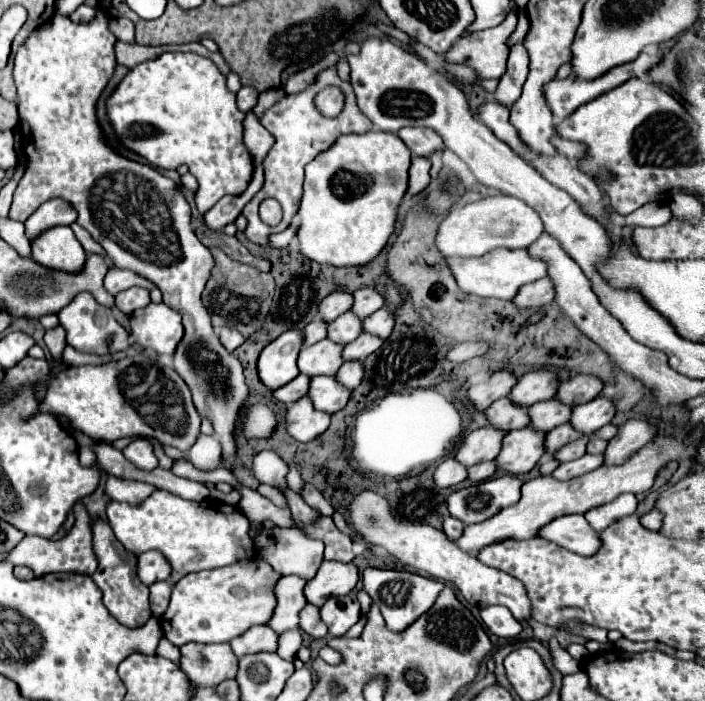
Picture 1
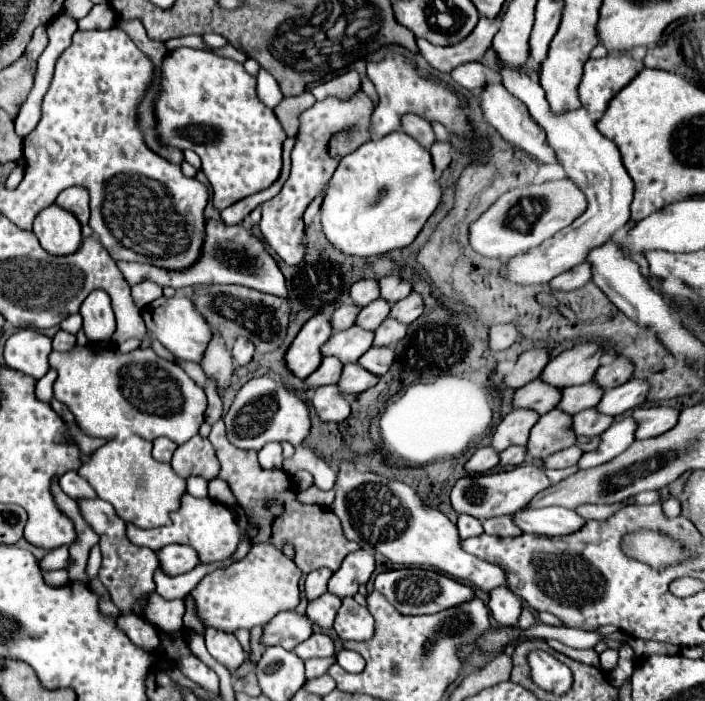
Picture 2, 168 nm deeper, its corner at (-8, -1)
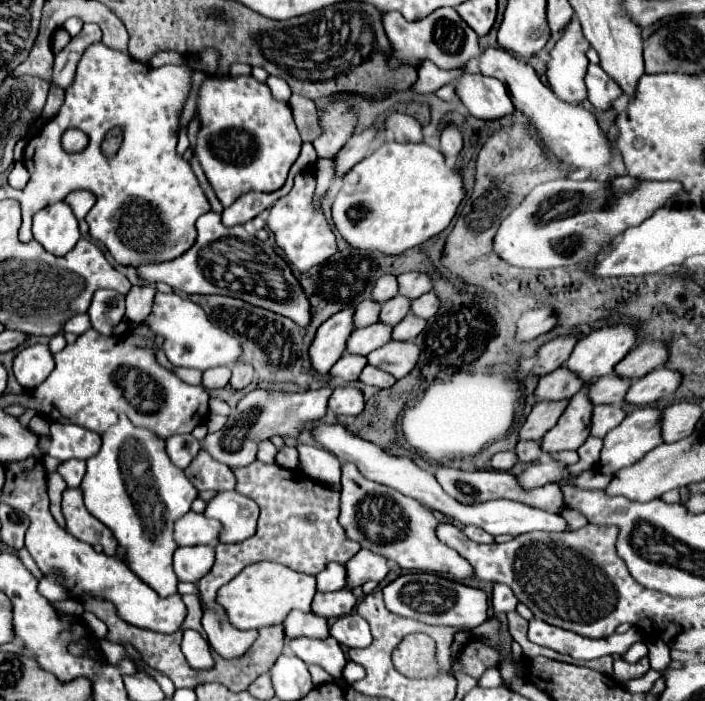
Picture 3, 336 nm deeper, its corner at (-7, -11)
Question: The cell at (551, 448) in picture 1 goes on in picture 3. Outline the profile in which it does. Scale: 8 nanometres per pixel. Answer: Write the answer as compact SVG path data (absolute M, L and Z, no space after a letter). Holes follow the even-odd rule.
M597 405L593 407L591 419L591 435L605 437L613 427L617 427L625 417L625 411L617 405Z

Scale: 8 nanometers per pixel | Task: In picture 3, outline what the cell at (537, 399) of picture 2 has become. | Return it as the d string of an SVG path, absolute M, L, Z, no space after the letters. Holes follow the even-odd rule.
M565 367L555 369L539 379L535 389L537 401L555 401L555 399L571 399L577 391L581 391L583 383Z

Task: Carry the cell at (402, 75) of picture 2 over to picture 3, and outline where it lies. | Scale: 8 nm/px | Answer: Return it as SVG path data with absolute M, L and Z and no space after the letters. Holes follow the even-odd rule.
M369 127L363 133L359 133L359 137L351 137L343 149L335 155L335 163L337 163L337 175L343 177L355 163L359 163L361 159L367 157L367 153L373 149L373 141L375 141L375 129Z

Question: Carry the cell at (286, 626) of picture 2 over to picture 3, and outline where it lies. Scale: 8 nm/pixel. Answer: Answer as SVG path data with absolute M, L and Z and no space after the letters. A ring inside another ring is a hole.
M291 611L287 619L283 621L285 637L287 639L297 639L297 637L311 637L311 639L325 639L329 637L327 629L327 619L317 617L313 613L301 613L301 611Z

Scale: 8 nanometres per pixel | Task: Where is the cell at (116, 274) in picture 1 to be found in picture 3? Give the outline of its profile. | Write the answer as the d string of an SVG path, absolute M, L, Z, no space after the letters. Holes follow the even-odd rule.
M213 211L197 219L197 233L199 235L195 245L179 259L157 265L139 265L137 275L147 283L167 283L171 289L189 295L217 293L227 297L239 297L251 305L285 315L301 327L307 327L311 319L309 301L303 295L301 285L291 275L289 265L275 253L269 241L259 241L255 235L247 233L243 225L227 229L221 223L221 215Z

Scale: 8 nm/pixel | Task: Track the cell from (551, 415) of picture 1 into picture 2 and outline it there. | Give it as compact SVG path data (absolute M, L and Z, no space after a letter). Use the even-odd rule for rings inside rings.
M594 381L584 383L584 385L566 387L562 391L562 401L558 403L558 409L564 409L566 413L576 415L582 409L598 405L600 399L602 399L602 395L604 395L604 389L598 383L594 383Z

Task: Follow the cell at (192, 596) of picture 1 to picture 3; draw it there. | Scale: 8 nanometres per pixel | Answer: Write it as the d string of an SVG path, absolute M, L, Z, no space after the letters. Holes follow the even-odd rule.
M259 561L247 565L237 577L233 577L227 585L223 585L217 591L217 603L225 609L227 619L233 627L241 631L249 631L249 629L281 625L283 619L293 609L307 613L311 609L313 595L315 595L315 577L297 573L279 563Z

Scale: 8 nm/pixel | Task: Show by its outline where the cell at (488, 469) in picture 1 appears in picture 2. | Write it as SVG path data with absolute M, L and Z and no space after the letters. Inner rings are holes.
M510 445L500 453L502 467L516 467L526 461L526 445Z

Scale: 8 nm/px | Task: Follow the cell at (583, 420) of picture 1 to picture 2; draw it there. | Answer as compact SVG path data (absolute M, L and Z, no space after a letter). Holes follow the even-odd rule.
M630 379L624 385L618 385L614 389L608 389L598 403L600 413L618 417L636 405L642 405L646 401L646 395L650 391L650 383L646 379Z

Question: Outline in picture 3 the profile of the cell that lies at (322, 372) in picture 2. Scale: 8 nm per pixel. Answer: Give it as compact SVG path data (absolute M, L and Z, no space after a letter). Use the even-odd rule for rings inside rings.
M343 355L329 371L331 377L337 377L341 379L343 383L353 383L357 381L361 369L365 367L365 357L359 357L359 355Z

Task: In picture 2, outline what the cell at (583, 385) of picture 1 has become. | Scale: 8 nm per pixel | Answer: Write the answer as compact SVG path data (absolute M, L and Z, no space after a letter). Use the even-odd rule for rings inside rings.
M618 355L610 365L602 365L594 377L594 381L598 385L602 385L604 389L610 389L610 387L616 387L616 385L622 385L626 383L634 373L634 365L628 357L624 355Z

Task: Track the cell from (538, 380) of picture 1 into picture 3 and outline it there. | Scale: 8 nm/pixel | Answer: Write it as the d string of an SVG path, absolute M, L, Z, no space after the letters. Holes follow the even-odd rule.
M629 325L603 327L577 341L565 367L583 381L595 381L613 371L613 367L635 345L635 329Z

